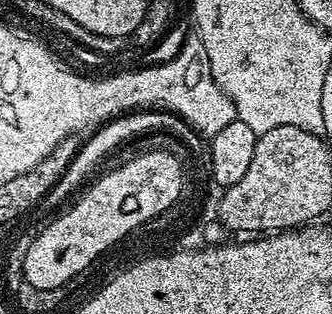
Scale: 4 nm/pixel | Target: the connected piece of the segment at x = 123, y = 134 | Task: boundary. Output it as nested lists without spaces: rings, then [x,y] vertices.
[[[134,111],[130,114],[124,114],[122,117],[113,118],[99,126],[90,135],[93,136],[79,146],[59,181],[53,185],[39,203],[39,210],[48,213],[47,215],[57,212],[71,196],[85,186],[85,183],[97,172],[96,165],[102,162],[108,153],[124,144],[126,140],[130,141],[147,133],[169,133],[170,136],[179,137],[185,143],[192,143],[192,140],[197,140],[198,137],[196,130],[191,125],[177,119],[167,111]]]

